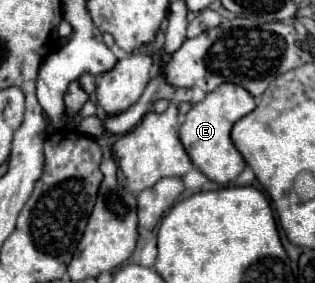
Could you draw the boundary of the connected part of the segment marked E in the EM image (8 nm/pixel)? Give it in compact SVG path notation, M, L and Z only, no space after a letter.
M223 83L215 91L207 93L203 101L195 103L185 115L185 121L179 131L179 139L185 151L189 153L193 165L201 169L211 181L219 185L231 183L245 169L245 161L231 141L231 127L241 117L249 115L253 109L255 109L255 99L247 89L233 83Z

